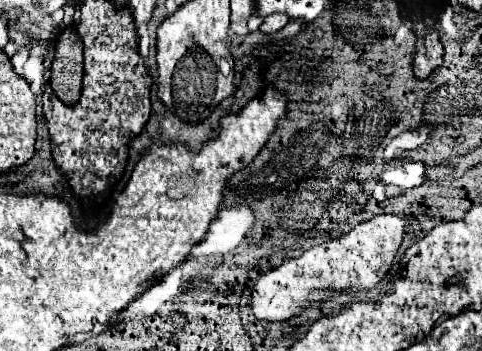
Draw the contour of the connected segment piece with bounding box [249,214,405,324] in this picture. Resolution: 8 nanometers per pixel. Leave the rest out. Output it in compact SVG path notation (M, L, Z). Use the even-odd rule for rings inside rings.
M381 214L355 226L339 240L331 240L307 250L303 256L284 261L267 274L261 274L251 288L251 312L255 320L273 324L301 316L307 308L331 300L329 292L367 292L389 272L405 236L399 216Z

